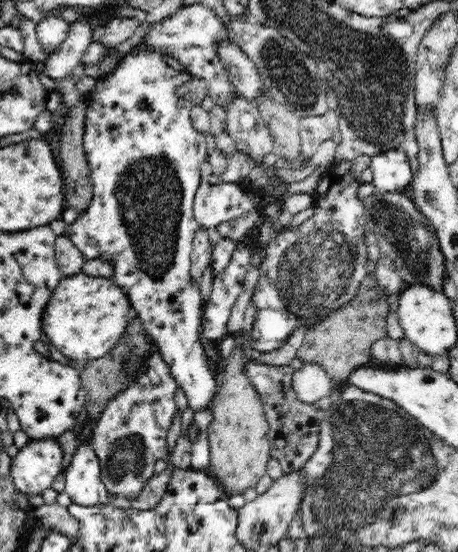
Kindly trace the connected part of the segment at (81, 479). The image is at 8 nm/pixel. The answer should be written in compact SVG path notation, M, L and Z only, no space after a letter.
M89 443L79 444L65 470L64 491L73 503L85 508L111 503L109 493L102 483L97 455L92 448Z

